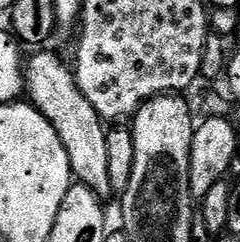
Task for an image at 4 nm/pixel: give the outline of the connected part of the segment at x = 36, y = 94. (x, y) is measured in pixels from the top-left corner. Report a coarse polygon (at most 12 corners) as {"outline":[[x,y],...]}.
{"outline":[[55,52],[26,57],[26,99],[72,177],[110,201],[108,125]]}

